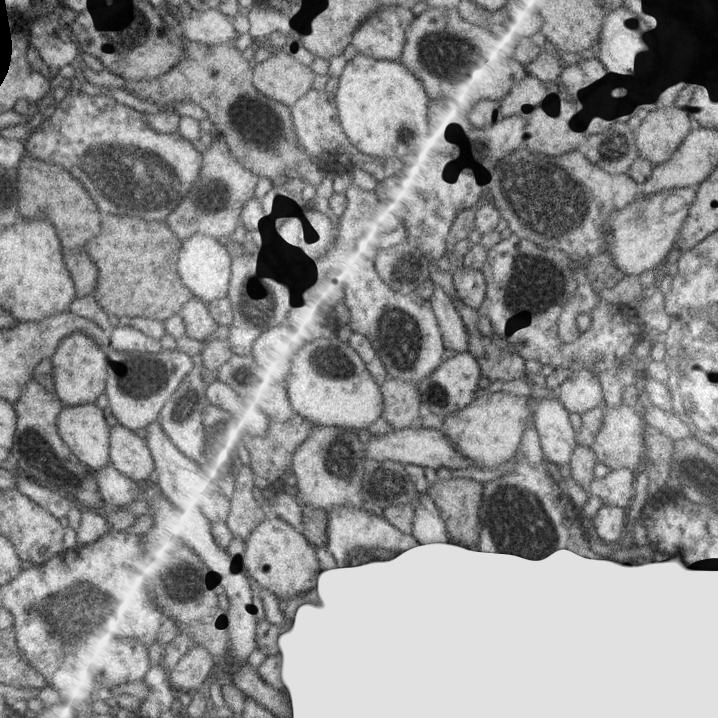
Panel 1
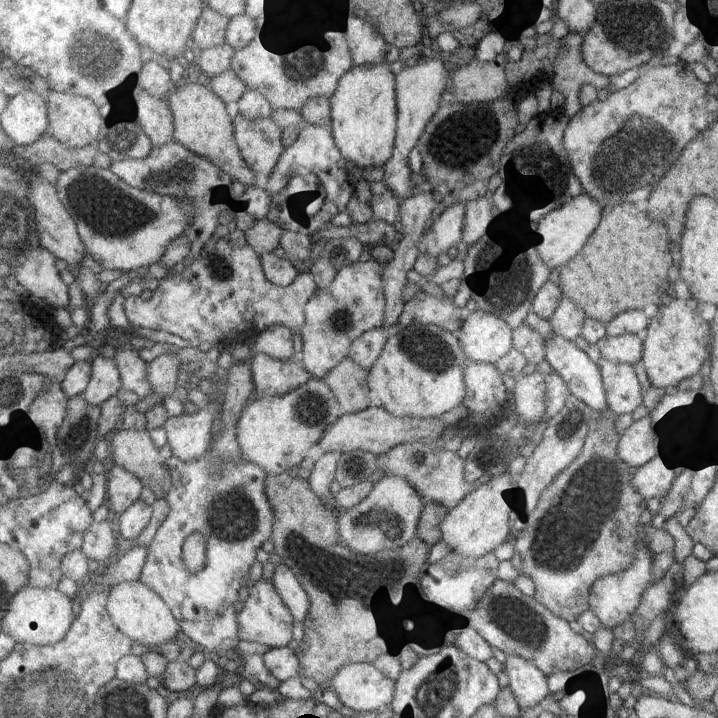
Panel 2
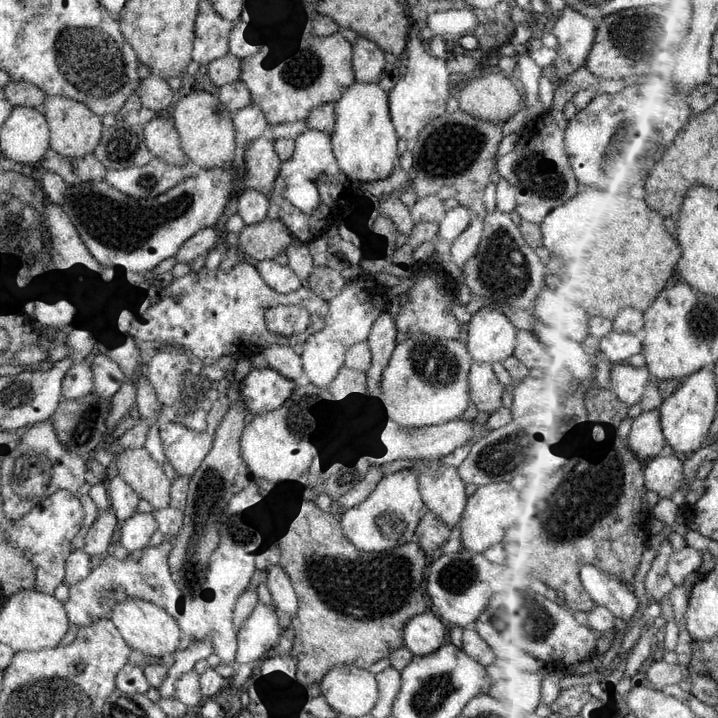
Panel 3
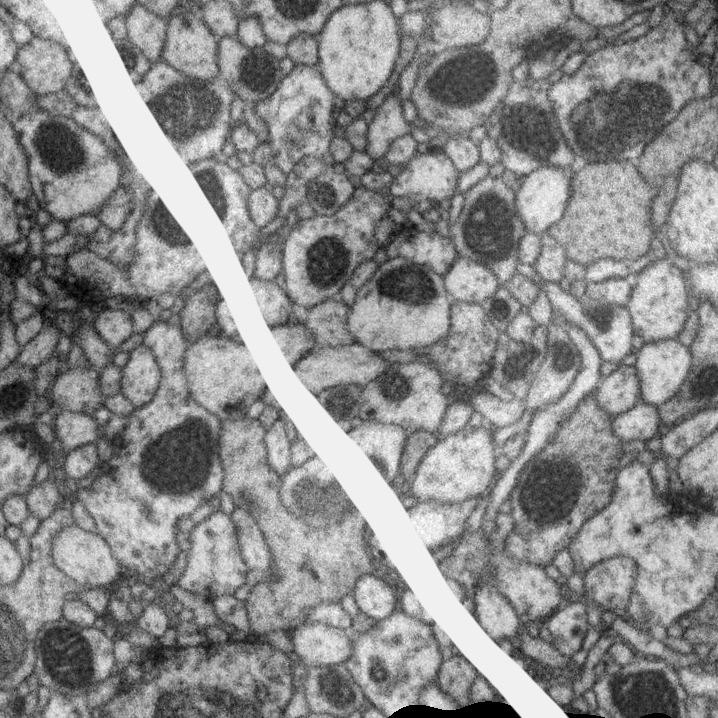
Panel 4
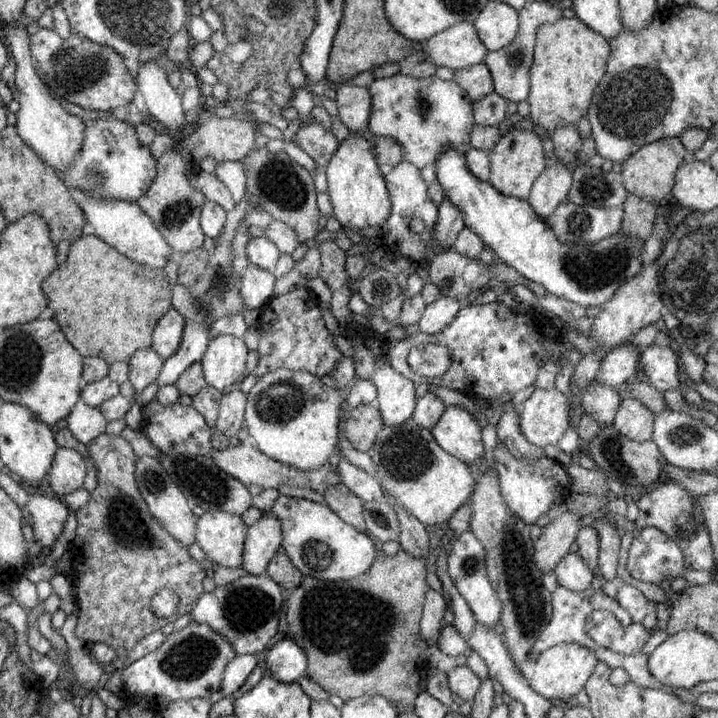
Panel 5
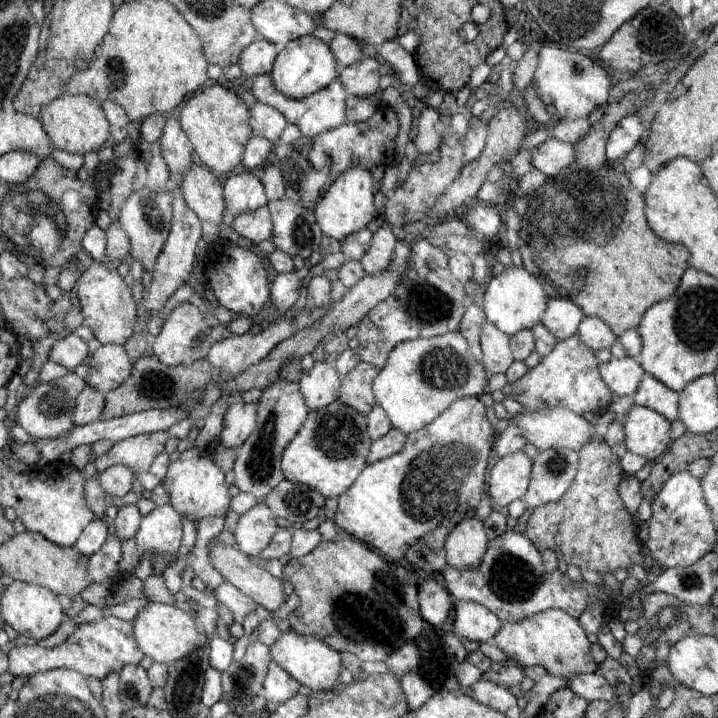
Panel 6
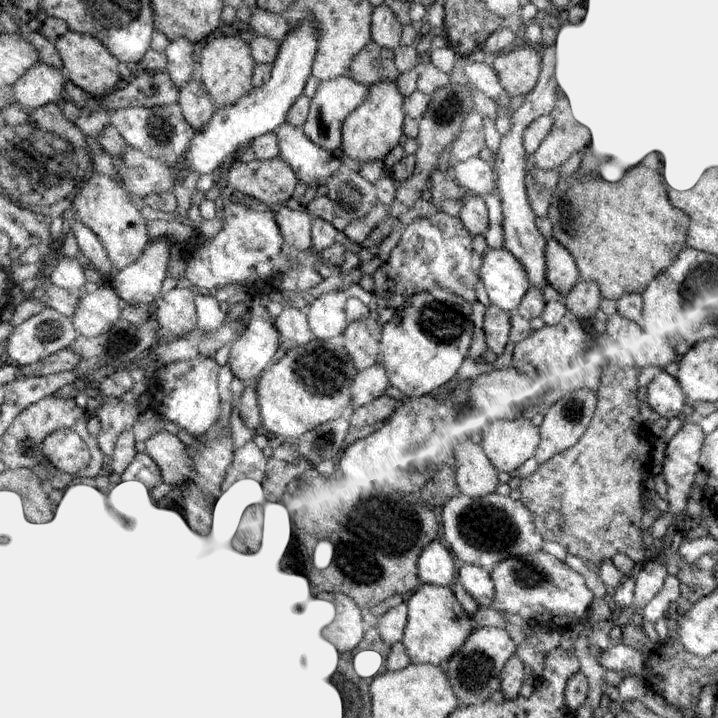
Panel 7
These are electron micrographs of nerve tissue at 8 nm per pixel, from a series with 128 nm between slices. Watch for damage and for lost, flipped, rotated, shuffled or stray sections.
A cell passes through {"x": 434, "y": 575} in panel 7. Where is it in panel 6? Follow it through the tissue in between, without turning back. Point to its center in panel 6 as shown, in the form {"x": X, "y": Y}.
{"x": 435, "y": 602}

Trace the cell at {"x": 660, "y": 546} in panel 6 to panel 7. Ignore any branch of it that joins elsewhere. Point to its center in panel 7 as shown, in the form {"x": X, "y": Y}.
{"x": 680, "y": 467}

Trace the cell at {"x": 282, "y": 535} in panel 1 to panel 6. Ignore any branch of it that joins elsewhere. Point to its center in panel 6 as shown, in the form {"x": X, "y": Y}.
{"x": 510, "y": 477}

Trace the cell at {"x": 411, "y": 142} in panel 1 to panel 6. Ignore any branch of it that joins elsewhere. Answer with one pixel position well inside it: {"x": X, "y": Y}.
{"x": 350, "y": 205}

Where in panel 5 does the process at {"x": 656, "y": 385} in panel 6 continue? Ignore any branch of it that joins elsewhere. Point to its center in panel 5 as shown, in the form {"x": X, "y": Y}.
{"x": 84, "y": 422}

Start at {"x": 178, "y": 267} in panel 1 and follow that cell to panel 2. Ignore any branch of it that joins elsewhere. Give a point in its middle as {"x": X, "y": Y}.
{"x": 562, "y": 235}

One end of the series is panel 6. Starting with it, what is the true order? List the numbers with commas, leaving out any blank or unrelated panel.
6, 7, 5, 3, 2, 4, 1

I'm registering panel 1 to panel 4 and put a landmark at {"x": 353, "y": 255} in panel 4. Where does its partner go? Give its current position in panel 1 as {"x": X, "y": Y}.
{"x": 376, "y": 334}

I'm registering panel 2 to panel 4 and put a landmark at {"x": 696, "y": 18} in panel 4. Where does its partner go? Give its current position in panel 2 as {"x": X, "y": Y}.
{"x": 700, "y": 61}

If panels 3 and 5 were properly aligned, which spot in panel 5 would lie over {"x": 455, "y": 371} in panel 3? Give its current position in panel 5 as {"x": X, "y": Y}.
{"x": 263, "y": 403}

